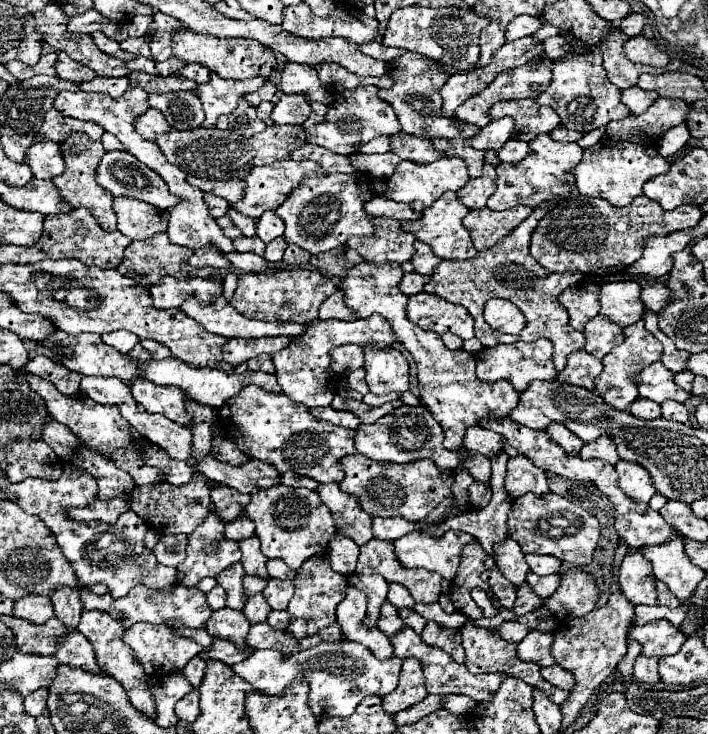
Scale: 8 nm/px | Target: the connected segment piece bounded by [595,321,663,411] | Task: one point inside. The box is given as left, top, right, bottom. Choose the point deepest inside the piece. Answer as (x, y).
(640, 348)

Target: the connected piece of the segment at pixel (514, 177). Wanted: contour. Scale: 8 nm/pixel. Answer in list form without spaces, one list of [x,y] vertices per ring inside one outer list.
[[[547,133],[537,135],[529,141],[529,153],[519,163],[501,163],[497,165],[497,191],[487,201],[487,207],[493,211],[505,211],[517,205],[537,207],[539,203],[551,197],[573,197],[575,195],[575,177],[573,167],[581,161],[581,147],[577,143],[557,143]]]

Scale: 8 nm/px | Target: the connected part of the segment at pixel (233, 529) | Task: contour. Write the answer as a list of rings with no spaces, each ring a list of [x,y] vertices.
[[[241,513],[233,523],[227,523],[225,525],[225,537],[227,539],[235,539],[235,541],[243,541],[243,539],[249,539],[253,537],[255,531],[253,531],[253,521]]]

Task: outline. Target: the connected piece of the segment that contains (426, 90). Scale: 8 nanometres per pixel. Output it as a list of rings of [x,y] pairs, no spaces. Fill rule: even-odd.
[[[405,51],[399,59],[395,59],[393,63],[387,63],[387,73],[393,77],[395,85],[391,89],[379,89],[377,95],[395,109],[395,115],[397,115],[397,119],[401,123],[403,133],[423,135],[425,139],[455,137],[459,133],[459,127],[455,125],[457,121],[445,119],[441,115],[439,89],[449,79],[447,71],[437,69],[437,63],[423,57],[423,55],[417,55],[413,51]]]

